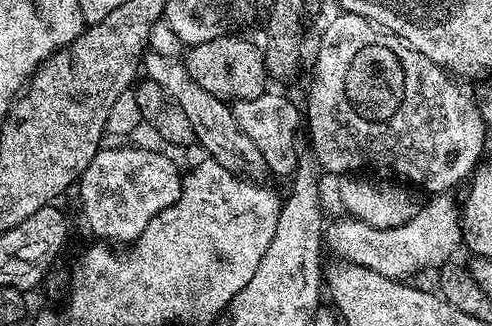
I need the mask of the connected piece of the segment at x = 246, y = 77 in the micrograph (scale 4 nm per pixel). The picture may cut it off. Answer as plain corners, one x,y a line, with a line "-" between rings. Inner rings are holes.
232,32
217,36
217,40
205,40
205,44
190,47
185,54
189,76
193,76
193,80
205,88
205,92
213,92
213,96
232,103
261,96
268,89
269,83
262,49
258,45
255,47
247,38
238,38
237,34

